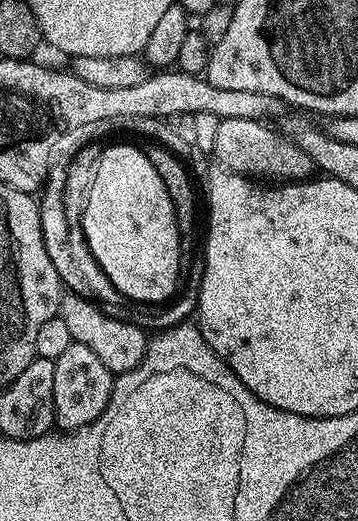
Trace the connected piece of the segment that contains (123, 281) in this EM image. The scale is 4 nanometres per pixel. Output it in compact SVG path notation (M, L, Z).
M104 146L91 176L83 213L85 241L122 298L163 305L175 294L179 272L179 222L173 201L142 146Z

